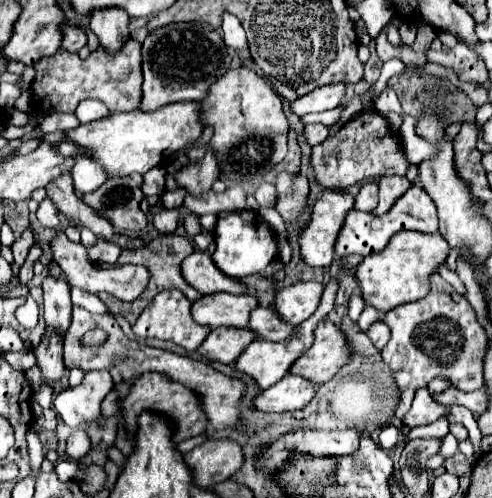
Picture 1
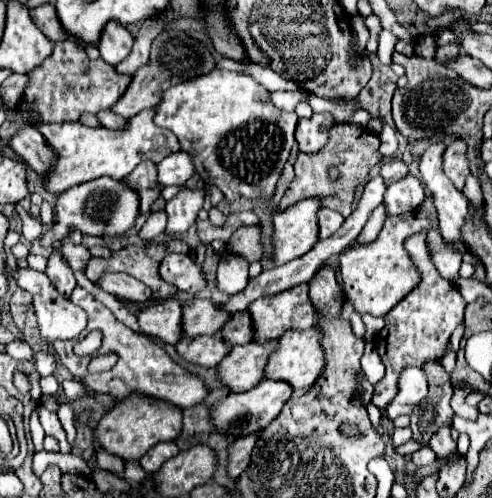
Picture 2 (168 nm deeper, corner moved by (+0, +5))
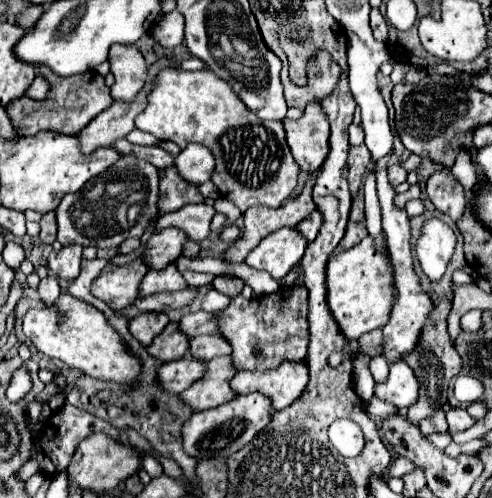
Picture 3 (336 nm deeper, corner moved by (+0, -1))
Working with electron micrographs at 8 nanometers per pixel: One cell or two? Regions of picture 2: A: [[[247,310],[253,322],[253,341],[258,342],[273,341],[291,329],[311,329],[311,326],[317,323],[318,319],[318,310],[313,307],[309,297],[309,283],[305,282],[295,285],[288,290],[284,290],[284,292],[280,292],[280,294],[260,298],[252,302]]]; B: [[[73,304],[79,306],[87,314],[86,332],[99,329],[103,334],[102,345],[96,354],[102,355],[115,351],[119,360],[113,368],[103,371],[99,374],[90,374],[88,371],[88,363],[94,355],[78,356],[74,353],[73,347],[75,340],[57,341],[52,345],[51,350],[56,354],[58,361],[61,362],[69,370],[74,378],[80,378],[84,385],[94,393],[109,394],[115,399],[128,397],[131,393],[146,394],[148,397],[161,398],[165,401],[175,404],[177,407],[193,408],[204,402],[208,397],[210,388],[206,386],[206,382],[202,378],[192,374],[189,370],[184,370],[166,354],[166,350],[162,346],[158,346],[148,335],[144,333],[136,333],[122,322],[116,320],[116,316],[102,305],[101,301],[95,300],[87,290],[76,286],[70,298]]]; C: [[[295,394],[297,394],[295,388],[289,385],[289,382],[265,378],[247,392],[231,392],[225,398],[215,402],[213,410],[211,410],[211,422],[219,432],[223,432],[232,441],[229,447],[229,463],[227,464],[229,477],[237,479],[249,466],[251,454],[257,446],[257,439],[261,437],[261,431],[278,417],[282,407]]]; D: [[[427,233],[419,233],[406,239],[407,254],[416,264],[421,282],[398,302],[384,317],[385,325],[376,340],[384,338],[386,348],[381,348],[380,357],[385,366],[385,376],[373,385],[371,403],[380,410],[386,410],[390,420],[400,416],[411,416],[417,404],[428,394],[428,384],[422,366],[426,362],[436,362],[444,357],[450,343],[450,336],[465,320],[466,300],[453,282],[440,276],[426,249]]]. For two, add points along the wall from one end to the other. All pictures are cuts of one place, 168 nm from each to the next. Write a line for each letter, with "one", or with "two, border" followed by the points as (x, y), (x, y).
A: one
B: one
C: two, border (260, 431), (253, 431), (231, 440)
D: two, border (421, 367), (407, 365), (400, 372), (397, 381), (398, 390), (385, 409)

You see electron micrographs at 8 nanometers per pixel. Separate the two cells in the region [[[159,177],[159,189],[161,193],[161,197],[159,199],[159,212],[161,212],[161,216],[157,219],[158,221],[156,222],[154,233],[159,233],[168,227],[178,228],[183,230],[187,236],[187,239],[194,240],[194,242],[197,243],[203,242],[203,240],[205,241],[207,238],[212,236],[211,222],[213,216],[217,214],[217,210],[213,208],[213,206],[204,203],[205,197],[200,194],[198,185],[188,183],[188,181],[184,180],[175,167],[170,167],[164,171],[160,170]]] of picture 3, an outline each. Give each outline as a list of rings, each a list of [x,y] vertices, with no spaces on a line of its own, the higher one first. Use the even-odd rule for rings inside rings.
[[[175,167],[159,171],[159,212],[161,215],[175,212],[186,204],[204,203],[205,197],[200,194],[198,185],[188,183],[177,172]]]
[[[191,203],[158,217],[154,233],[159,233],[168,227],[183,230],[187,239],[200,243],[207,240],[211,233],[211,222],[217,210],[205,203]]]

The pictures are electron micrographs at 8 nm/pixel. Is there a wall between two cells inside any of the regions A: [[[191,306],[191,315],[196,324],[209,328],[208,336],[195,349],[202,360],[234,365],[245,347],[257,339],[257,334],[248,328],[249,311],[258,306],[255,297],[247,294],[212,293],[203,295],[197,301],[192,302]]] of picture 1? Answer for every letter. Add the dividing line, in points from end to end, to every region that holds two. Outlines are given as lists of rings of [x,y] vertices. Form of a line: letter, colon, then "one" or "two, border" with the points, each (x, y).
A: two, border (247, 327), (218, 326), (209, 330)

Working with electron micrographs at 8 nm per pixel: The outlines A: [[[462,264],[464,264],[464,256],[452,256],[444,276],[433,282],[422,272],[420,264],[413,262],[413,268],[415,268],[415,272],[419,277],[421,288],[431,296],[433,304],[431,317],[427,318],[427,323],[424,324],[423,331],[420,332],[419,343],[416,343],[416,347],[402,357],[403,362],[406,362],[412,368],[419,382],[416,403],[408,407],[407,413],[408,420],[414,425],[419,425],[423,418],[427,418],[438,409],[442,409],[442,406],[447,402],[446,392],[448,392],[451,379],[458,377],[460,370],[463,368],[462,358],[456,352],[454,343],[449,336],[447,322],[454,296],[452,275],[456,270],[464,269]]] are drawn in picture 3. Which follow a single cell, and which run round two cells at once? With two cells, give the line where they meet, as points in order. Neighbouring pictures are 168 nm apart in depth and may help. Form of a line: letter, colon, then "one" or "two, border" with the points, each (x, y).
A: one

